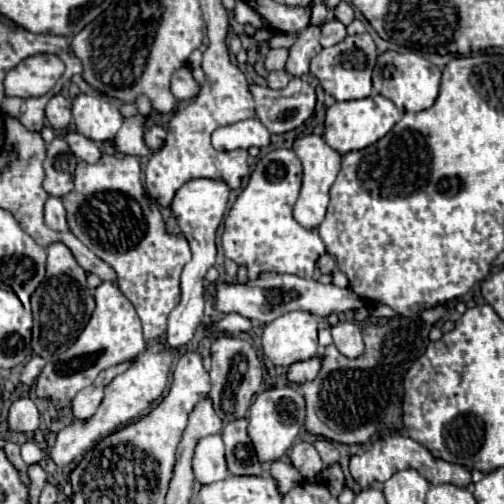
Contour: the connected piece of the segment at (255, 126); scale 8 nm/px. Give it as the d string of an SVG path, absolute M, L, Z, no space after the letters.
M246 119L216 129L212 135L212 145L218 151L234 151L234 149L250 149L250 147L262 149L270 145L270 133L258 119Z

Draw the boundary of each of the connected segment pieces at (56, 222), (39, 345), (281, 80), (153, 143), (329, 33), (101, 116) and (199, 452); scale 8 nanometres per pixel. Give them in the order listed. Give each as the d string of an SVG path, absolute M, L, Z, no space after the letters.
M48 197L44 205L44 221L54 231L68 231L66 209L58 197Z
M54 243L48 247L46 277L30 299L32 299L32 313L34 313L32 349L36 355L44 359L64 353L84 331L94 311L94 297L86 285L86 271L76 263L70 249L62 243Z
M272 71L266 79L268 79L268 87L270 89L282 89L282 87L288 85L290 75L286 71Z
M152 125L144 133L144 141L152 151L158 151L164 145L164 139L166 139L166 131L160 125Z
M332 19L332 21L326 21L326 23L322 25L320 45L322 45L322 47L332 47L332 45L340 43L344 37L346 37L346 27L344 27L340 21Z
M84 93L72 101L72 117L78 133L98 143L110 141L124 121L114 103Z
M210 435L204 437L196 445L194 453L194 475L196 481L202 485L222 481L230 475L226 469L226 459L224 459L224 443L220 435Z

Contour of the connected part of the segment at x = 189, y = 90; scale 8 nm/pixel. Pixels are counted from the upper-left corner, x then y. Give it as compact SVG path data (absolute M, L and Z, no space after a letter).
M182 67L172 75L172 93L176 99L188 101L188 99L196 97L198 91L200 91L200 85L196 83L196 79L192 77L192 71L188 67Z

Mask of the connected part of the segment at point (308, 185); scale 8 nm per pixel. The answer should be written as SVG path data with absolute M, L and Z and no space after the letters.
M304 135L304 137L298 137L292 145L294 153L298 155L298 159L302 161L302 167L304 167L304 177L302 177L302 189L300 189L300 195L298 195L298 201L294 205L294 219L306 227L306 229L316 229L324 215L326 215L326 207L328 207L328 191L340 171L340 155L330 147L326 145L326 141L320 137L320 135Z

